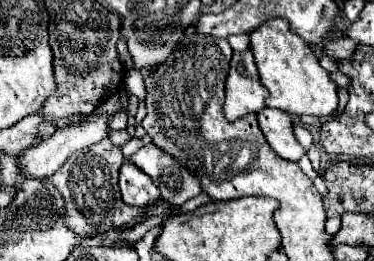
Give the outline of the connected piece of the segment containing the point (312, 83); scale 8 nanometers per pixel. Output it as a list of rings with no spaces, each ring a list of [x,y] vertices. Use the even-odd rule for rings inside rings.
[[[270,19],[270,23],[254,29],[250,33],[250,47],[256,57],[260,79],[270,91],[270,97],[266,99],[268,107],[282,109],[294,117],[328,117],[338,109],[338,85],[330,79],[330,73],[322,69],[320,59],[310,45],[290,31],[284,19]]]

